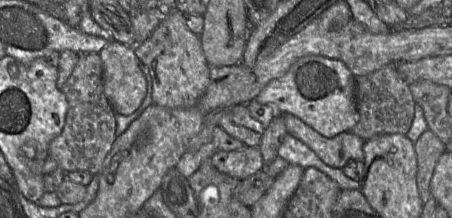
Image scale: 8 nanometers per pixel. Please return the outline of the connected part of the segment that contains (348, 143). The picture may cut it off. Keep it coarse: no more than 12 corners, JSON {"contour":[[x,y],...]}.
{"contour":[[292,114],[288,134],[325,164],[364,162],[365,140],[353,132],[326,138]]}

